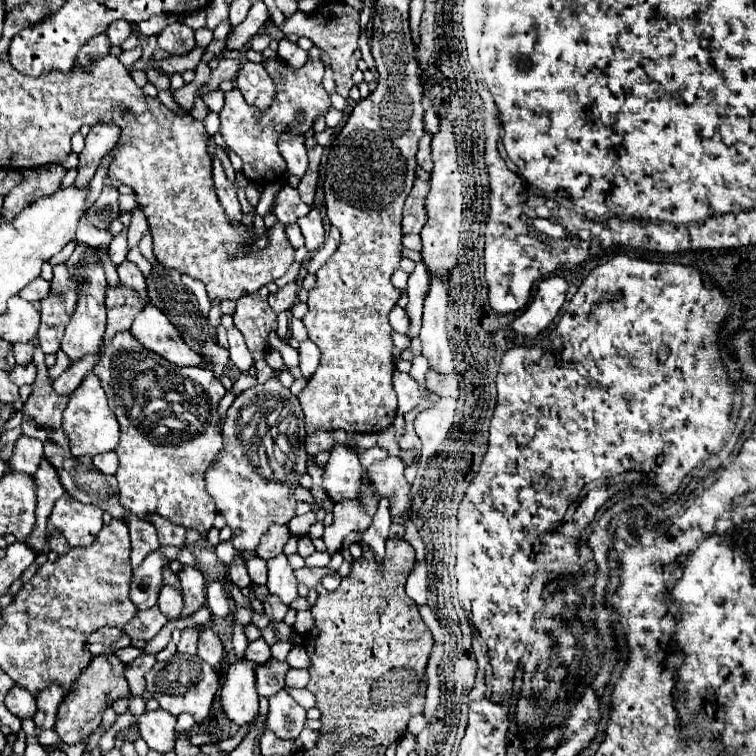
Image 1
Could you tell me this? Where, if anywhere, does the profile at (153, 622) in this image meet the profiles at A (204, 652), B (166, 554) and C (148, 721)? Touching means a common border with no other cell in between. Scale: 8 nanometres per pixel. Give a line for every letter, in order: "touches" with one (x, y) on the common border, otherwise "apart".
A: apart
B: touches (147, 608)
C: apart

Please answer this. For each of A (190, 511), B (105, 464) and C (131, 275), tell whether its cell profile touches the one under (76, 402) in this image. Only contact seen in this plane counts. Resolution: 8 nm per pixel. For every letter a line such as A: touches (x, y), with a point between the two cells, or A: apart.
A: touches (109, 407)
B: touches (104, 452)
C: apart

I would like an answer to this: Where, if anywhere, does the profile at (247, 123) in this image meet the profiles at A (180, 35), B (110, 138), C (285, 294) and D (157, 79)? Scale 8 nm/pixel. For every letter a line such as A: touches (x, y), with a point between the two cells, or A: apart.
A: apart
B: apart
C: apart
D: apart

